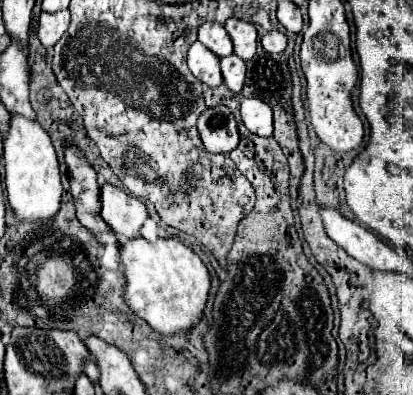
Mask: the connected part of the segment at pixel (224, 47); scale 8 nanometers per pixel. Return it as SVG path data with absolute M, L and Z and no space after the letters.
M204 23L204 25L200 25L198 41L202 45L206 45L218 57L226 57L226 55L232 53L232 39L226 33L224 25L220 25L220 23Z

